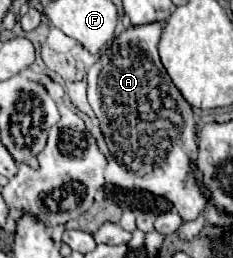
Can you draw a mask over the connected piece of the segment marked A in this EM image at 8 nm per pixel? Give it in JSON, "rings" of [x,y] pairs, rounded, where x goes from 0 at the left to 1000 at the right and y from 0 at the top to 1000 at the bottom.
{"rings":[[[639,85],[639,93],[536,109],[511,132],[511,147],[485,155],[476,217],[459,194],[391,256],[382,295],[373,295],[382,310],[373,364],[382,364],[382,403],[433,473],[433,512],[442,512],[468,589],[528,651],[545,651],[579,721],[648,752],[717,767],[760,806],[777,845],[811,860],[811,853],[837,853],[880,806],[880,760],[837,690],[845,496],[837,496],[837,457],[828,457],[828,426],[811,395],[760,349],[708,256],[691,248],[691,225],[674,202],[691,116],[700,116],[691,85]]]}

